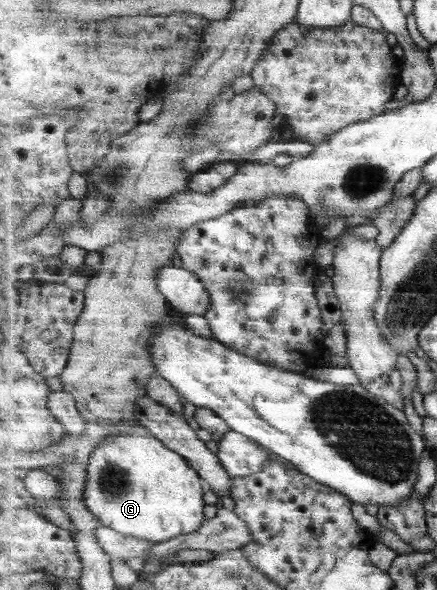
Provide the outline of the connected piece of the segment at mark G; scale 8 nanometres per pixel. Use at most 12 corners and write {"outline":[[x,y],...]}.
{"outline":[[144,426],[92,451],[98,521],[158,544],[207,520],[197,469]]}

